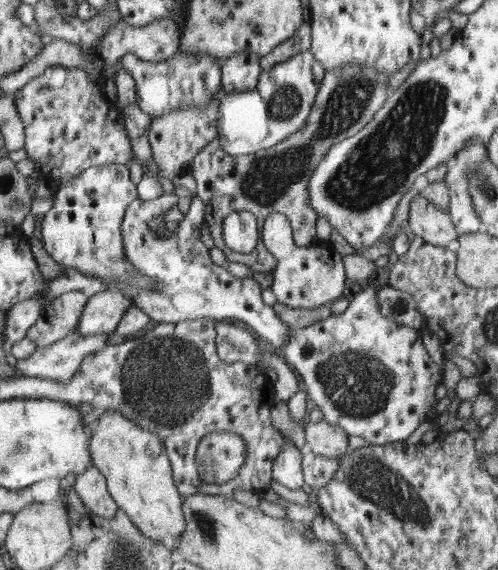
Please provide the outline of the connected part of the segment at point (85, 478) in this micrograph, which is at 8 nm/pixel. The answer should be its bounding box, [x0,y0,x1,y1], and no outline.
[74,464,119,520]

